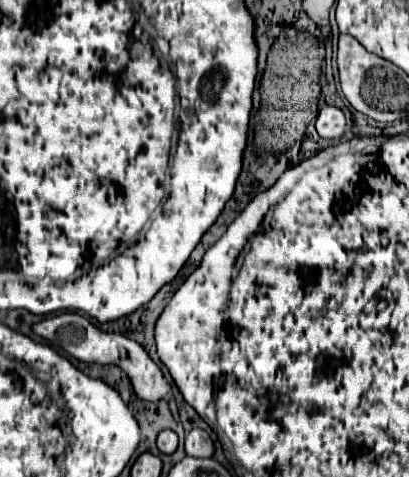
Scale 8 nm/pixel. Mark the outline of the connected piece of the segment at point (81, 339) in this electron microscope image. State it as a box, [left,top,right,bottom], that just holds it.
[32,312,170,400]

